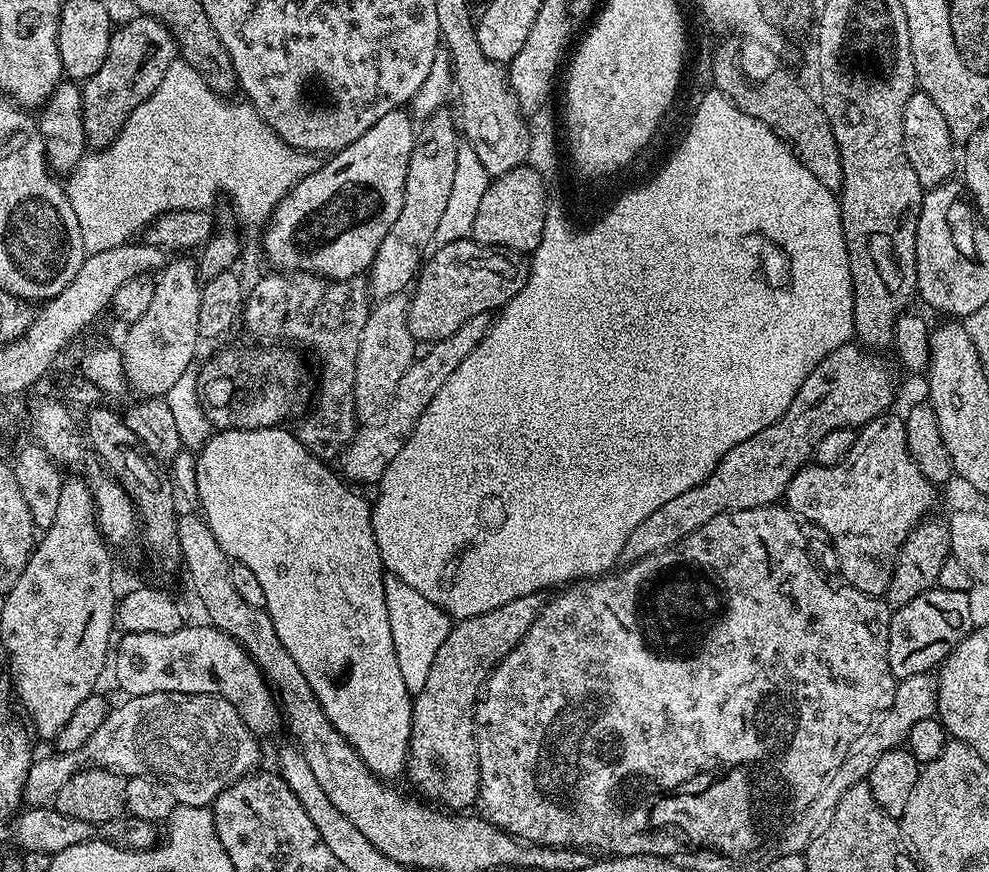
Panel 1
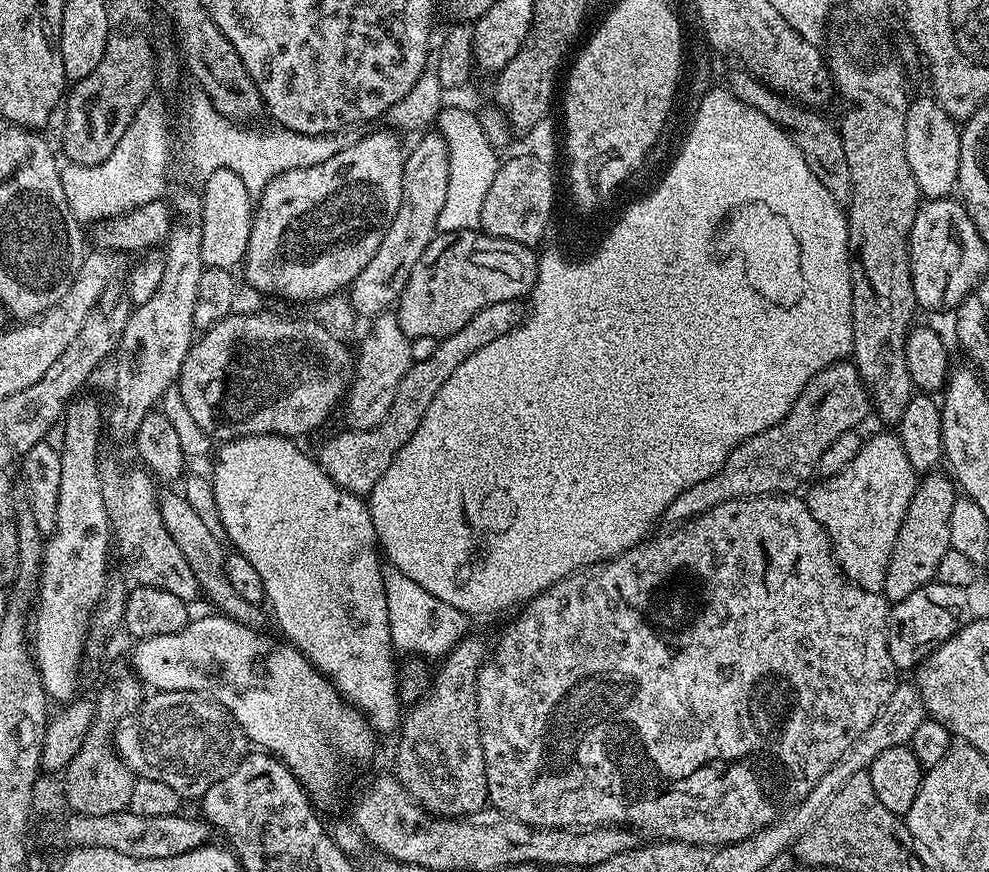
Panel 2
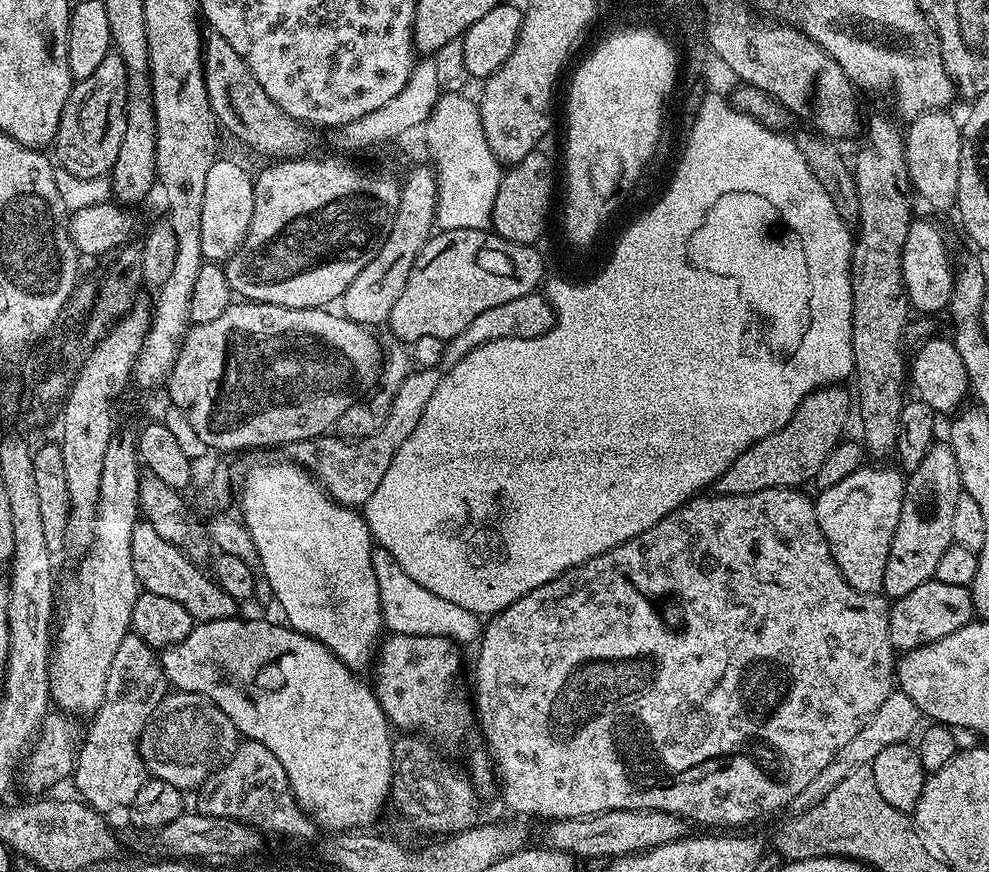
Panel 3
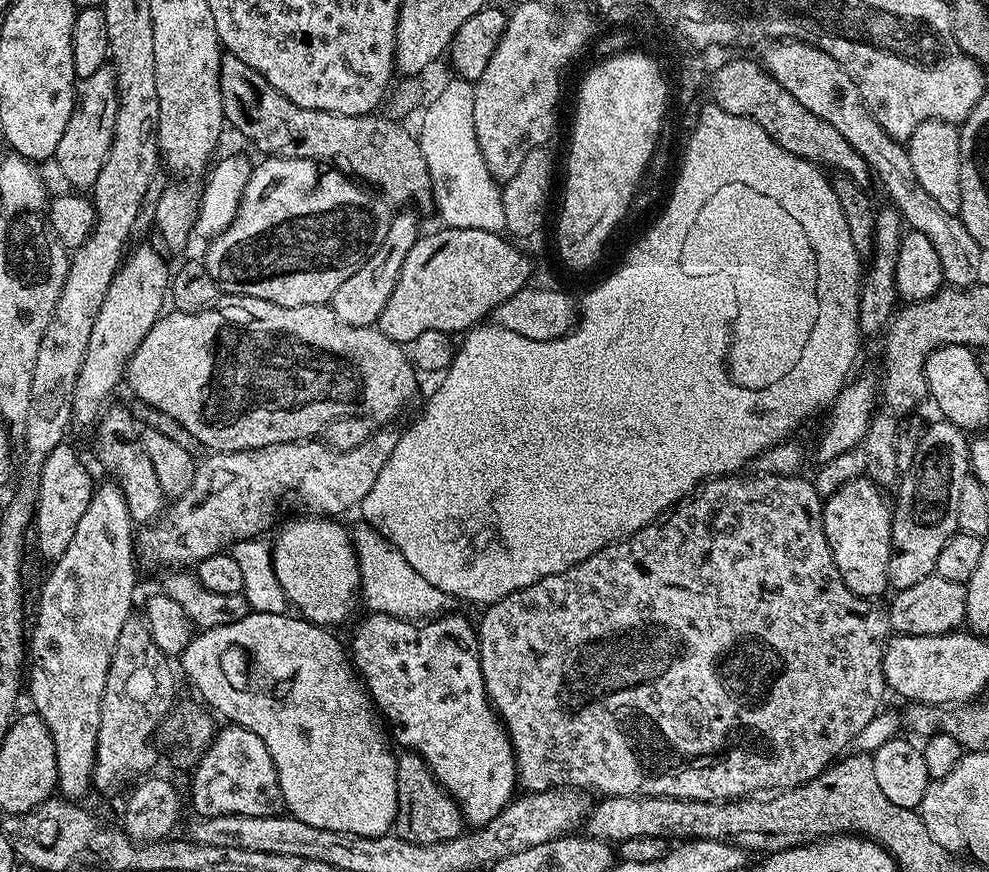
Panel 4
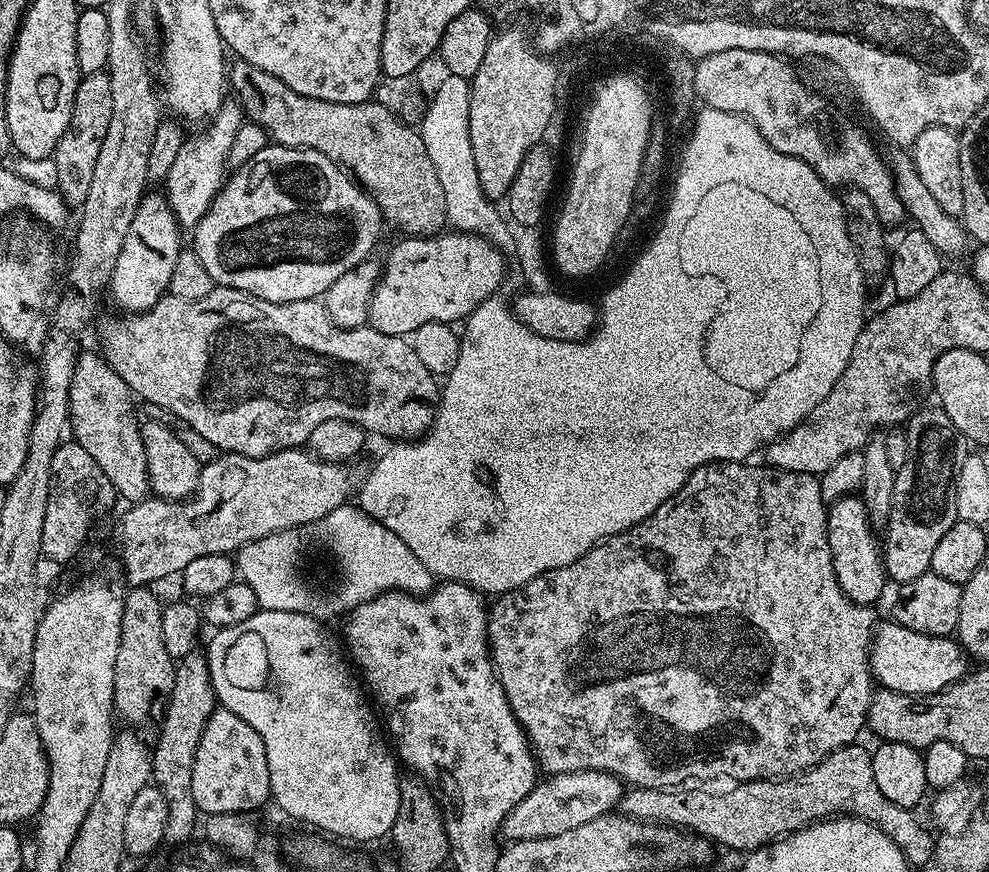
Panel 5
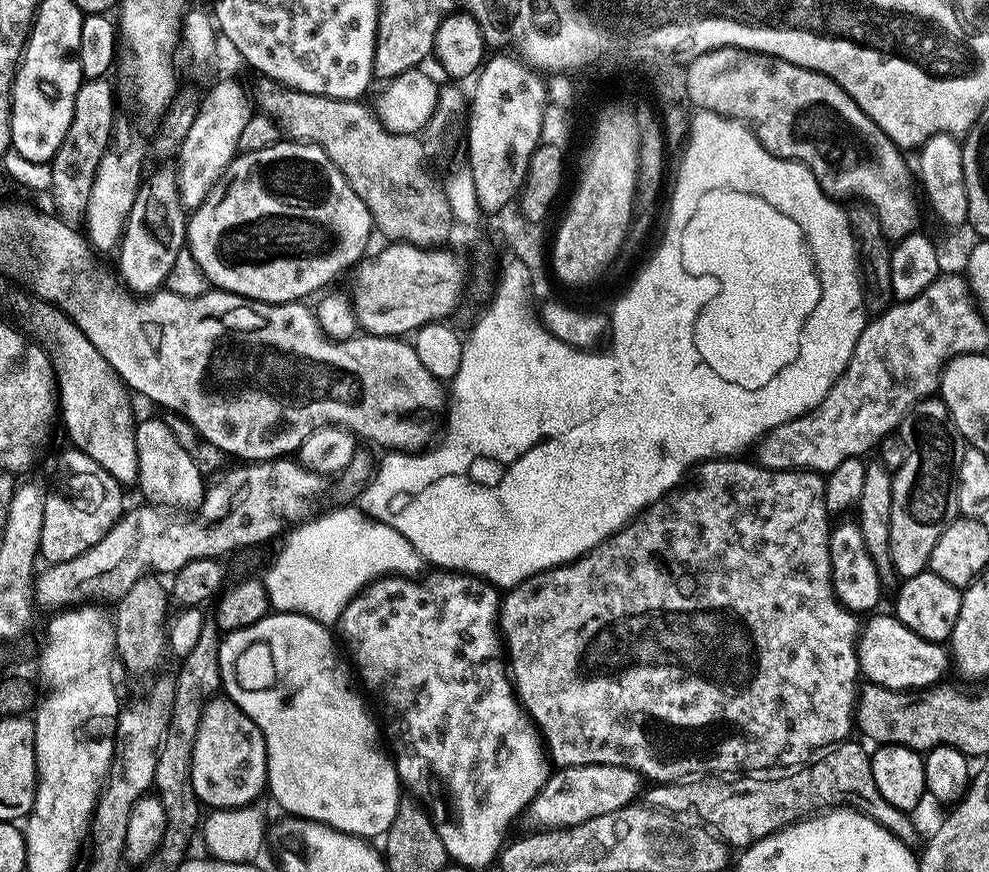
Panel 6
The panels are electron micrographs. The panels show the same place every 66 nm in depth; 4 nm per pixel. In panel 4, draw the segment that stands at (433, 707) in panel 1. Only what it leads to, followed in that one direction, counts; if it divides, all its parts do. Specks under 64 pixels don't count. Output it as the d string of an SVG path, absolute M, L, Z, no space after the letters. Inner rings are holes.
M401 751L396 758L396 785L398 786L398 810L395 835L415 844L437 844L459 836L465 831L466 821L452 796L434 778L426 762L416 752Z

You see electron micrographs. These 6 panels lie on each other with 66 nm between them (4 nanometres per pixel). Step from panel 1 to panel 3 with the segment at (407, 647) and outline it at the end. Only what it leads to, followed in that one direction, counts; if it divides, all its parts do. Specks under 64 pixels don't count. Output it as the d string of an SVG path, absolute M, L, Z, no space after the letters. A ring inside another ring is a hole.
M377 547L372 554L374 574L378 578L380 605L384 607L386 628L392 634L410 634L411 636L449 636L459 645L475 645L482 631L481 617L470 610L462 610L462 606L454 606L454 602L446 602L446 598L438 598L438 594L430 594L426 586L418 586L398 562L394 562L385 548Z

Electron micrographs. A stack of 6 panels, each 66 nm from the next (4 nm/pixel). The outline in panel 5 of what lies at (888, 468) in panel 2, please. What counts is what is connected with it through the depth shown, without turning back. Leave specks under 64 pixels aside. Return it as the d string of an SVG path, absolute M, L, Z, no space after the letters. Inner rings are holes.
M859 495L843 496L828 508L828 549L832 555L834 574L838 578L838 586L842 586L842 594L846 594L846 598L850 598L856 604L875 605L875 600L883 594L884 584L886 585L882 548L878 540L876 544L875 535L877 536L877 533L868 520L868 511Z

